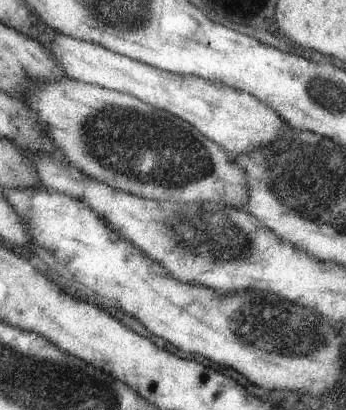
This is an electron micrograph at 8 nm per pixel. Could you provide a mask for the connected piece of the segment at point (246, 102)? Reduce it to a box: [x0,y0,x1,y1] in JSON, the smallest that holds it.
[34,22,288,156]

